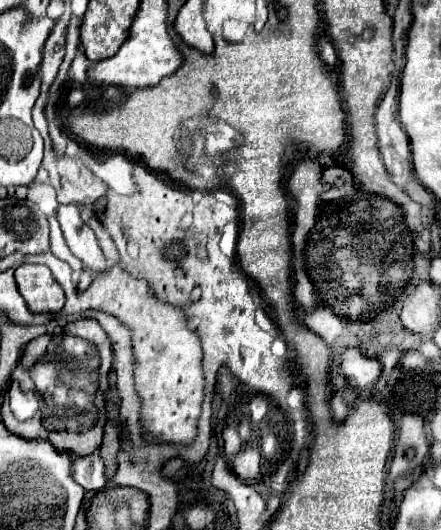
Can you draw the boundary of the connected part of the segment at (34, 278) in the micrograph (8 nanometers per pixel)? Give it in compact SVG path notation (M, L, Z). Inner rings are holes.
M20 265L16 283L26 305L34 313L56 313L64 307L64 291L56 285L50 269L44 265Z

